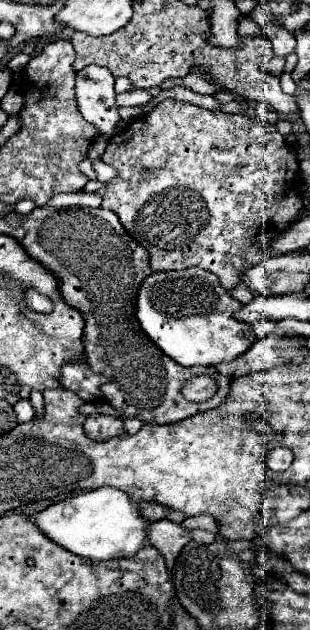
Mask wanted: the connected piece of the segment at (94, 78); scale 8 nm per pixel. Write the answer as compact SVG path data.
M89 65L77 71L75 97L81 115L93 123L99 133L111 137L119 123L119 113L115 105L115 77L109 69Z

